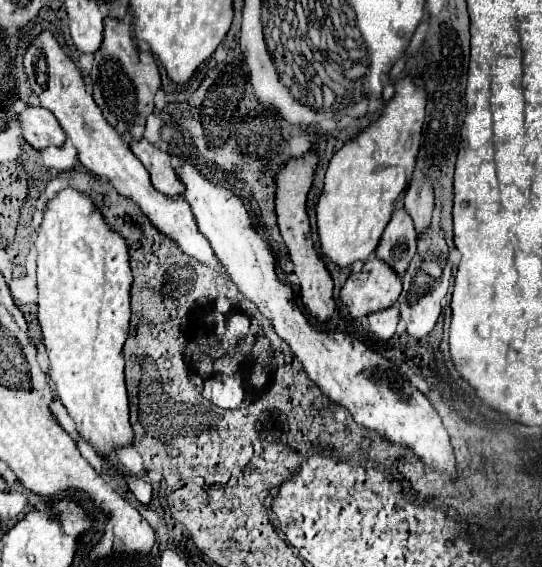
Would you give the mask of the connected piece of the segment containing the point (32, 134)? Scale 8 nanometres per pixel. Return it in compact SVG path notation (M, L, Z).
M28 106L20 116L18 116L22 128L24 128L24 138L28 144L32 144L36 150L44 150L48 146L62 146L66 142L64 130L60 128L58 120L52 116L52 112L40 108L40 106Z

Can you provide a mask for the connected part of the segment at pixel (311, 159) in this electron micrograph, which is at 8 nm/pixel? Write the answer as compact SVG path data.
M306 152L302 158L292 158L276 176L276 214L278 214L278 226L280 234L288 246L290 260L294 264L294 274L300 284L300 298L304 308L316 318L316 322L326 324L336 308L332 298L332 278L328 270L324 268L324 262L318 258L314 244L310 240L310 222L306 214L306 194L312 186L312 176L316 168L316 156L312 152Z

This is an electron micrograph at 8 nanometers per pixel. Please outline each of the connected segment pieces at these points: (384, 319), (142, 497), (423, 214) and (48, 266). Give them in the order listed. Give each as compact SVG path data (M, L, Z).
M386 308L382 312L374 312L368 316L370 322L370 332L378 338L378 340L390 340L396 332L396 324L398 324L398 308Z
M128 478L128 488L130 488L130 490L132 490L132 494L138 498L138 502L142 502L142 504L148 504L148 502L150 502L152 486L150 486L150 484L146 484L144 480Z
M428 178L410 182L408 192L404 196L404 208L412 216L416 234L422 236L426 228L432 224L432 208L434 208L432 184L428 184Z
M72 188L60 190L48 202L44 220L34 236L34 246L38 264L38 322L52 366L50 378L54 390L76 422L80 436L90 442L102 458L108 458L118 448L134 444L134 430L128 422L122 358L122 346L130 326L132 274L128 266L128 246L120 234L108 228L90 198Z

